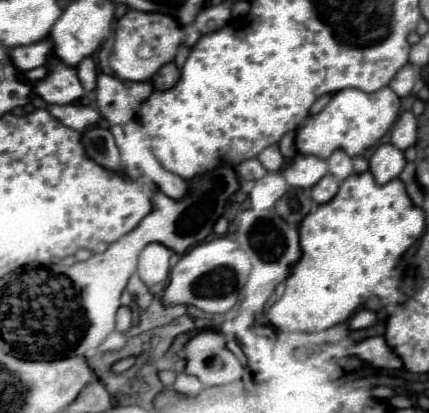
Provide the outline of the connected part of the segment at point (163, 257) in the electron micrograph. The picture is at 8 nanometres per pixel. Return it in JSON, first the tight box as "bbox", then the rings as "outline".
{"bbox":[137,243,171,287],"outline":[[[151,243],[139,255],[137,275],[147,287],[161,285],[169,277],[169,261],[171,261],[171,251],[165,245]]]}

